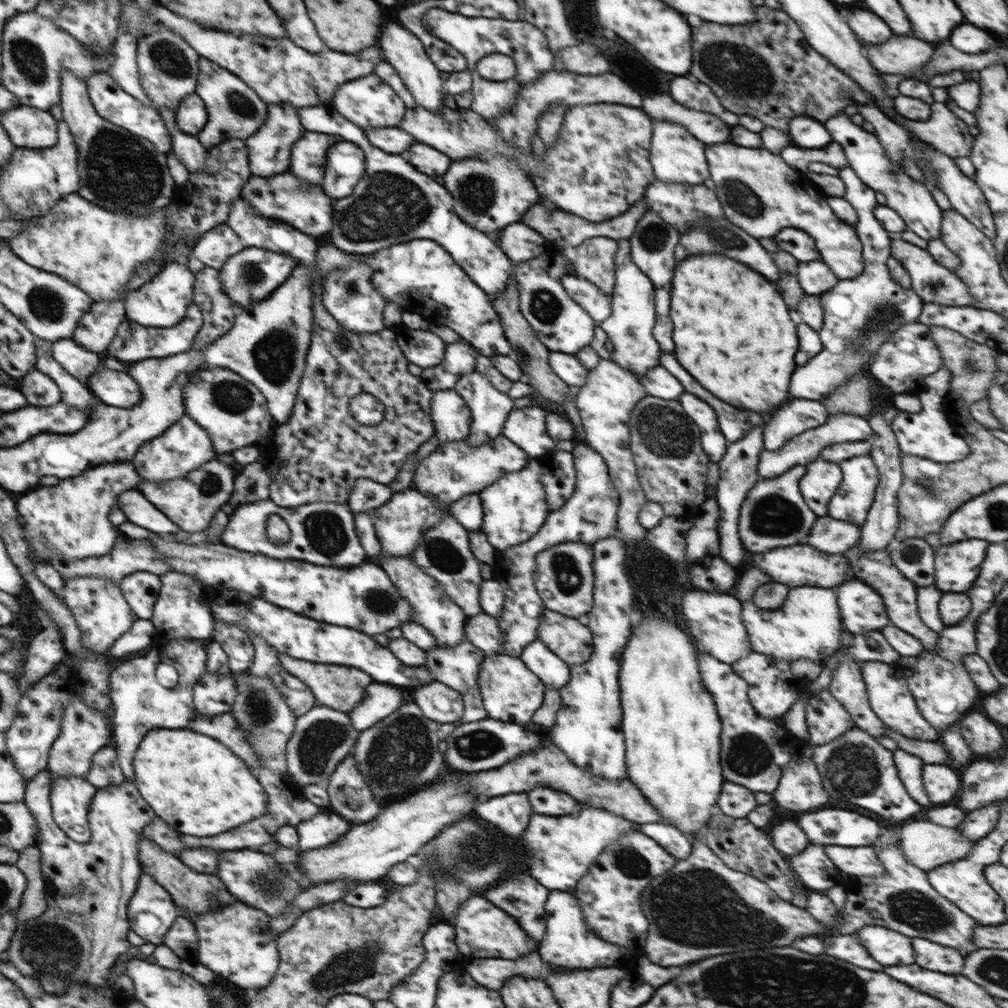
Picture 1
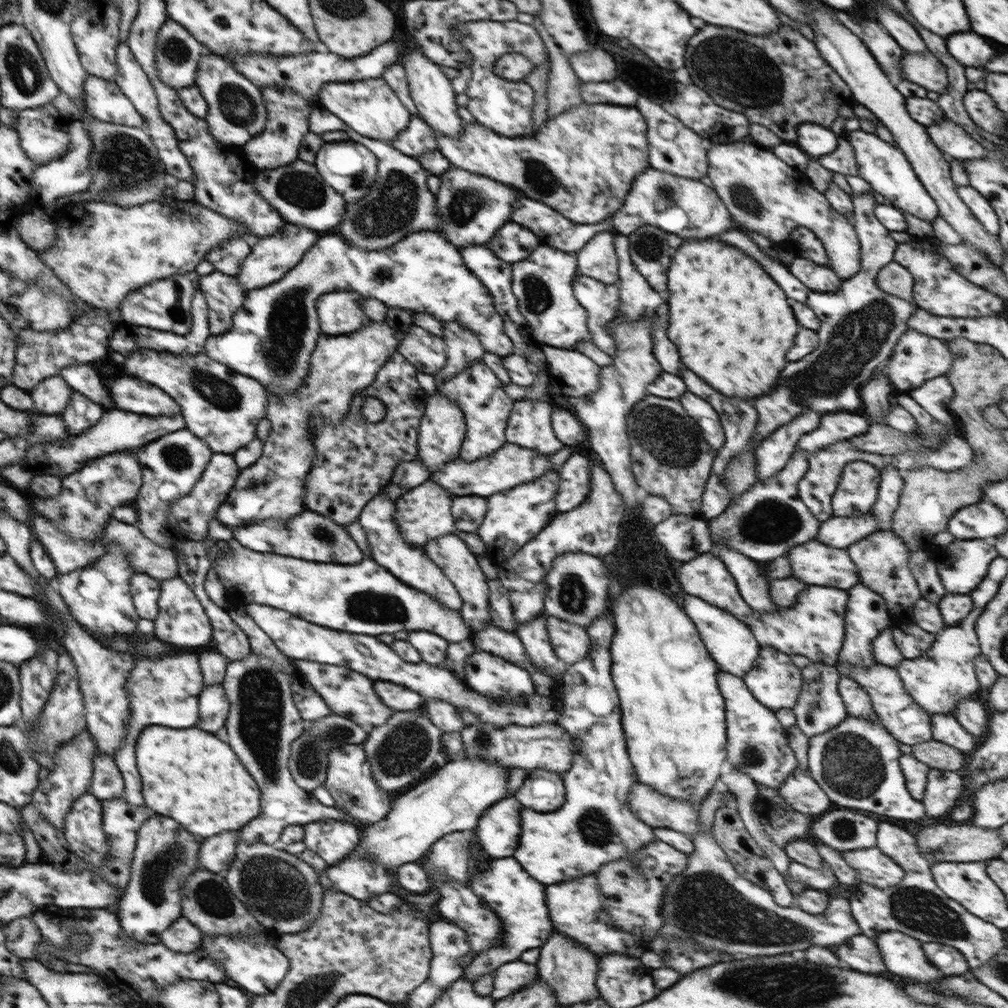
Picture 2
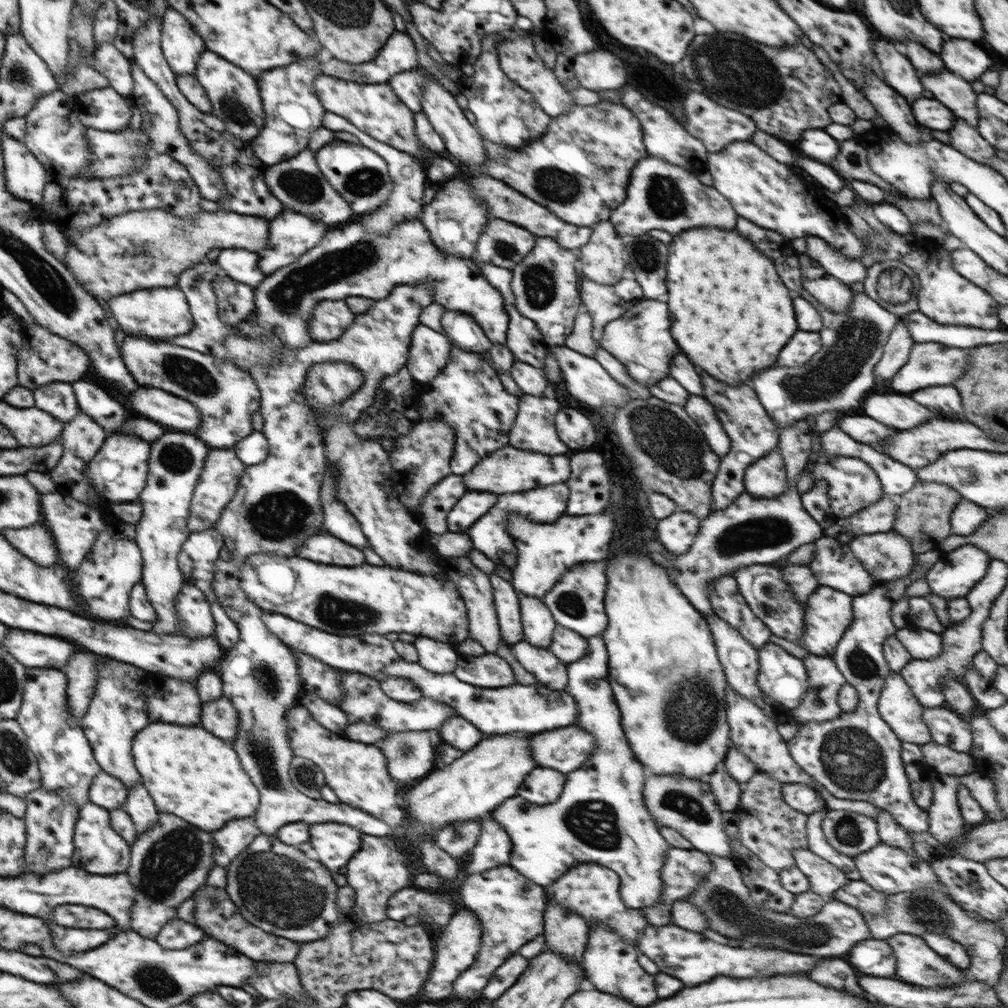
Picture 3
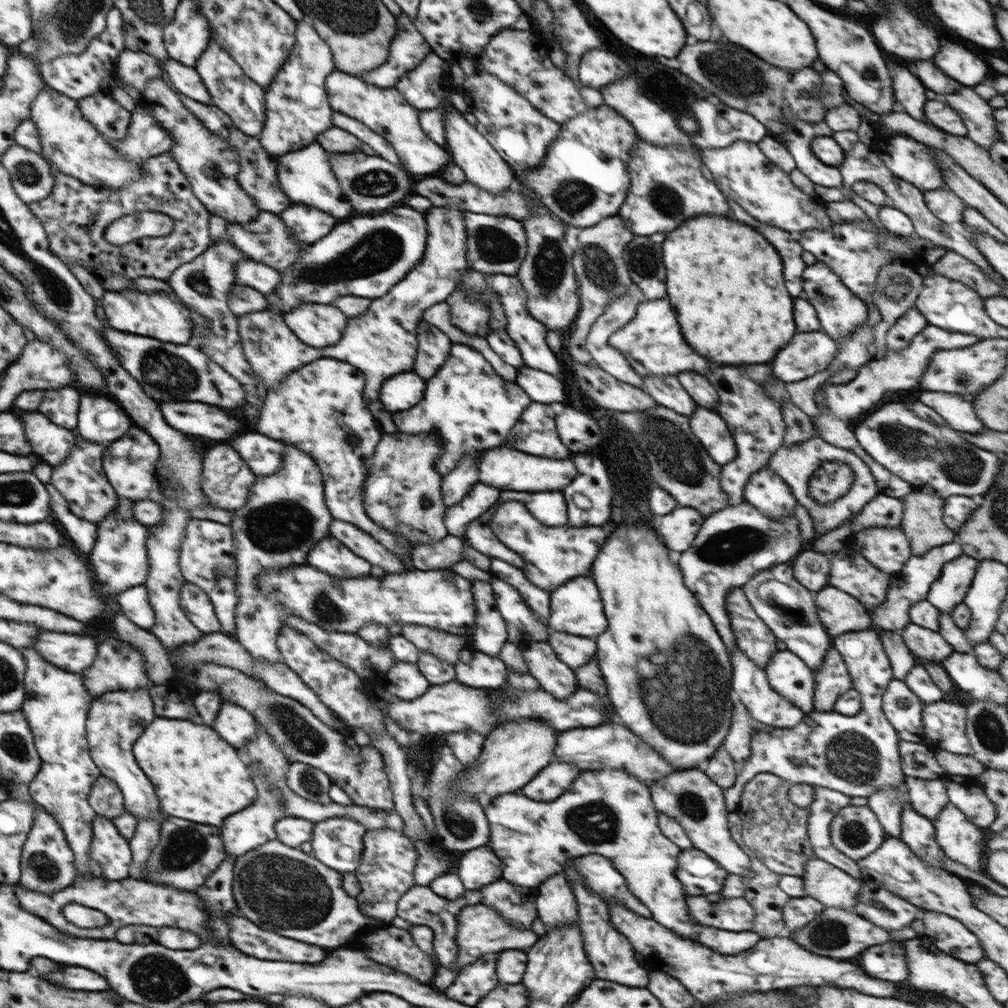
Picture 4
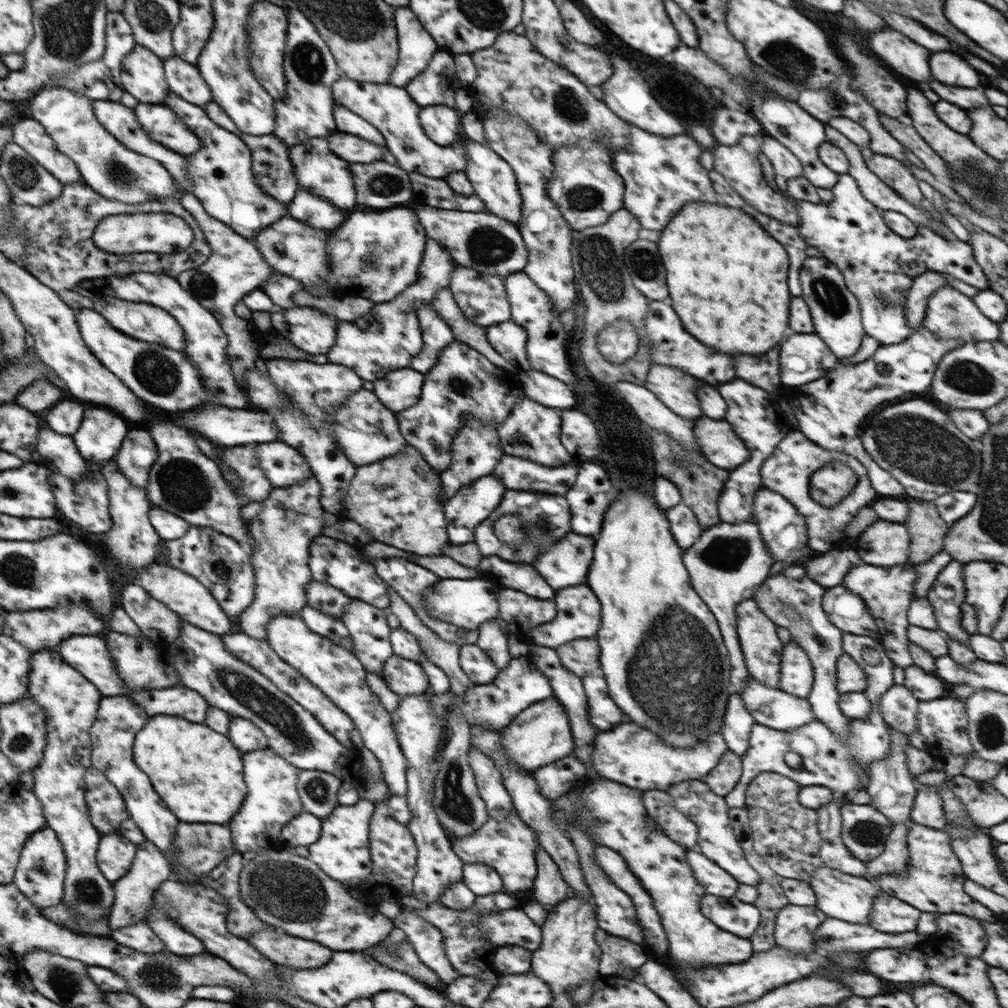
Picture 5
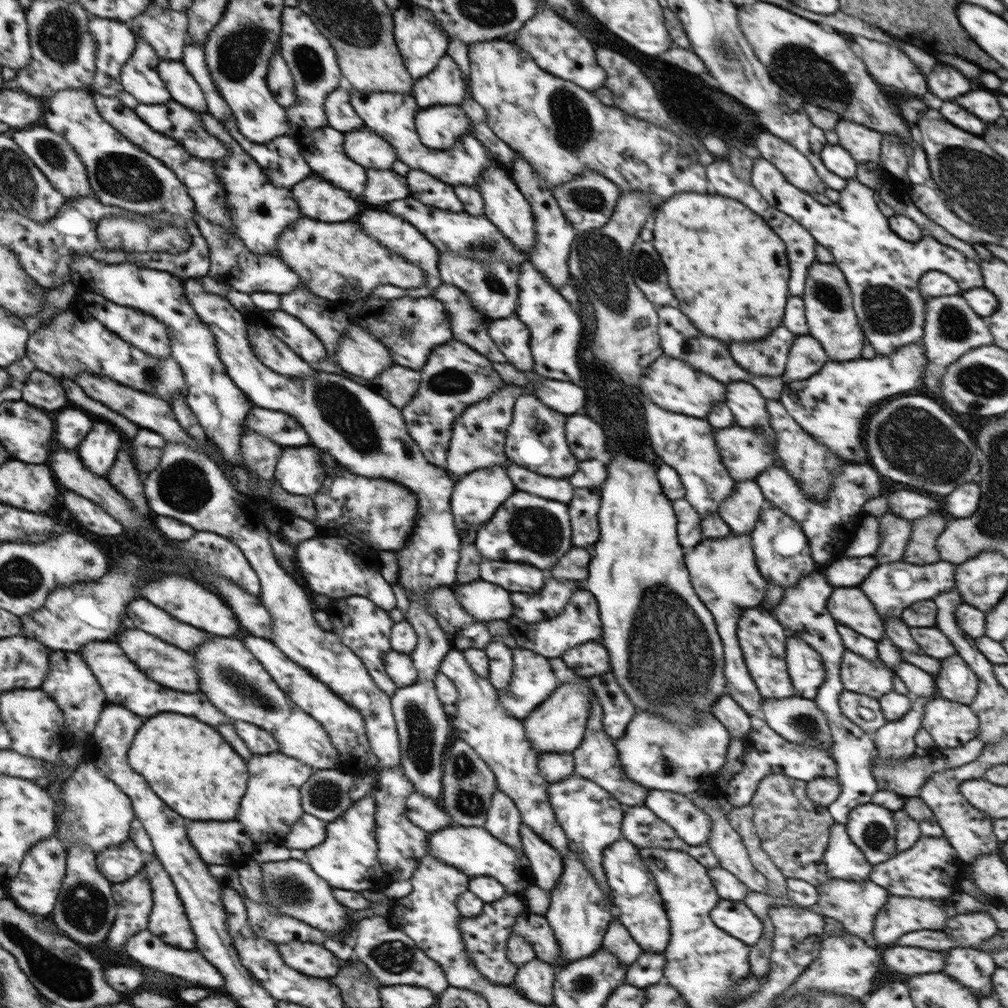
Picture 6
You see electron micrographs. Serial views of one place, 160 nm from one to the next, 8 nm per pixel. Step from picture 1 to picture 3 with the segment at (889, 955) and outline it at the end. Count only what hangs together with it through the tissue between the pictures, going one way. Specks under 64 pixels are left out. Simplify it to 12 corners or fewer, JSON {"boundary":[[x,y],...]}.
{"boundary":[[918,936],[886,940],[900,980],[924,988],[962,980]]}

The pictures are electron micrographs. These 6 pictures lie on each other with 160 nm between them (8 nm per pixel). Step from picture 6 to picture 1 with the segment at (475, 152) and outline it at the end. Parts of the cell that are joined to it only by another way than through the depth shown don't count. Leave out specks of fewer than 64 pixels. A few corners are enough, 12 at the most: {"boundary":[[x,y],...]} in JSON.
{"boundary":[[375,72],[342,84],[332,104],[362,130],[398,127],[407,111]]}

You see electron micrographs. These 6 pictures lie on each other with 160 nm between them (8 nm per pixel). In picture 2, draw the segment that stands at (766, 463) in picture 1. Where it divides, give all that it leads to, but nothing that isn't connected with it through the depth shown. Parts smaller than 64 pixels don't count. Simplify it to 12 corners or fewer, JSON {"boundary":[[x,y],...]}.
{"boundary":[[826,413],[795,448],[809,455],[868,432],[863,413]]}

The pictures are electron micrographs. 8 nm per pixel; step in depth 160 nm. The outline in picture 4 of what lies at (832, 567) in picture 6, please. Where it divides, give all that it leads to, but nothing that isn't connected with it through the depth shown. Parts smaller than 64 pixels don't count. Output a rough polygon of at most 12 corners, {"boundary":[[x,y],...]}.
{"boundary":[[801,550],[794,579],[813,594],[828,586],[830,558]]}

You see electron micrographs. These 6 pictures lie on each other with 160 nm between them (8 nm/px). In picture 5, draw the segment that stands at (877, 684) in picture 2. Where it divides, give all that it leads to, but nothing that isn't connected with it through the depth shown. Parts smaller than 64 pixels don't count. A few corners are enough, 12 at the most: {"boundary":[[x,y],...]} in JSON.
{"boundary":[[904,685],[880,699],[883,719],[894,730],[918,728],[919,700]]}

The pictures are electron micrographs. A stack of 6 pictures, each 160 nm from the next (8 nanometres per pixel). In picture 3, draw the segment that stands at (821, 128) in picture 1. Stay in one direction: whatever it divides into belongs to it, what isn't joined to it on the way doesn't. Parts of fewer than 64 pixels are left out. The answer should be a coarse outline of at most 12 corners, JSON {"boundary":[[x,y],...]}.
{"boundary":[[824,129],[803,130],[802,154],[827,164],[840,142]]}

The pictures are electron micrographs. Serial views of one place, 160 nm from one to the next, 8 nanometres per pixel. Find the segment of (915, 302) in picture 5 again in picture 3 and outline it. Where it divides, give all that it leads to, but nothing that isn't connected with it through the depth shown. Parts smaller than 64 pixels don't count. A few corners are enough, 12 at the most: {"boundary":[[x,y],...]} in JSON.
{"boundary":[[899,323],[873,368],[884,384],[906,364],[914,343]]}

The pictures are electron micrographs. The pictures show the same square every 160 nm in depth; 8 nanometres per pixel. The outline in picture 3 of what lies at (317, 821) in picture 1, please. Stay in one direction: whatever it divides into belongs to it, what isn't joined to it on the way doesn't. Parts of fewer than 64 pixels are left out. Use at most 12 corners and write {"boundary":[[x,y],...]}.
{"boundary":[[346,823],[310,825],[316,859],[330,872],[360,850]]}

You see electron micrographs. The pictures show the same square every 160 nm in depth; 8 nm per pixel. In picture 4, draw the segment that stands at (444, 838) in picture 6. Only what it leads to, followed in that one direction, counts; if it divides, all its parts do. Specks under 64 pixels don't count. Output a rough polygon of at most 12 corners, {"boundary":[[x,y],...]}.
{"boundary":[[582,770],[549,803],[484,803],[502,878],[538,888],[609,858],[657,924],[740,954],[750,932],[690,919],[649,787]]}

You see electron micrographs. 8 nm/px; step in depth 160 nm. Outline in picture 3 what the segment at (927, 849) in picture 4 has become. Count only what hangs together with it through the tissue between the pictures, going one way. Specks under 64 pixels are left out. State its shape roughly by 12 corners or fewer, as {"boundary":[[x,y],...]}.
{"boundary":[[925,576],[853,596],[832,657],[858,707],[800,724],[796,764],[832,796],[929,830],[877,702],[892,605]]}

